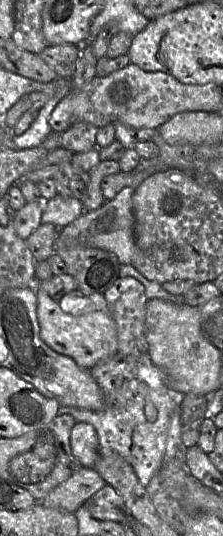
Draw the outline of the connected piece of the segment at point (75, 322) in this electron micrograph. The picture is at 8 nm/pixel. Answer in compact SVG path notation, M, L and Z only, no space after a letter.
M35 280L34 290L37 295L40 337L51 349L70 357L85 369L91 369L117 354L117 328L103 294L77 289L61 298L52 298L38 287L39 282Z

